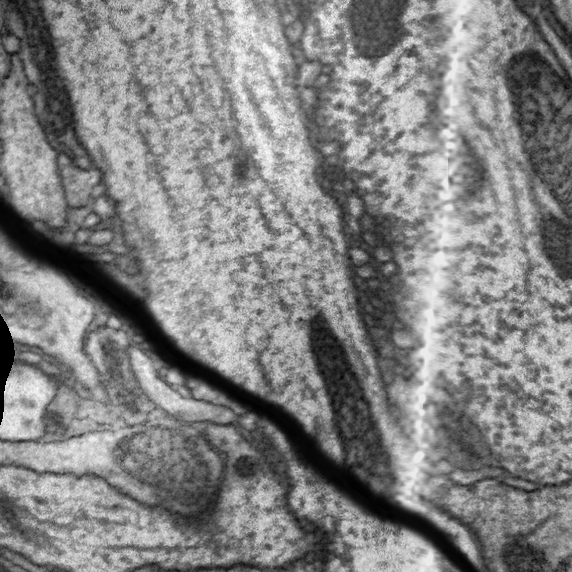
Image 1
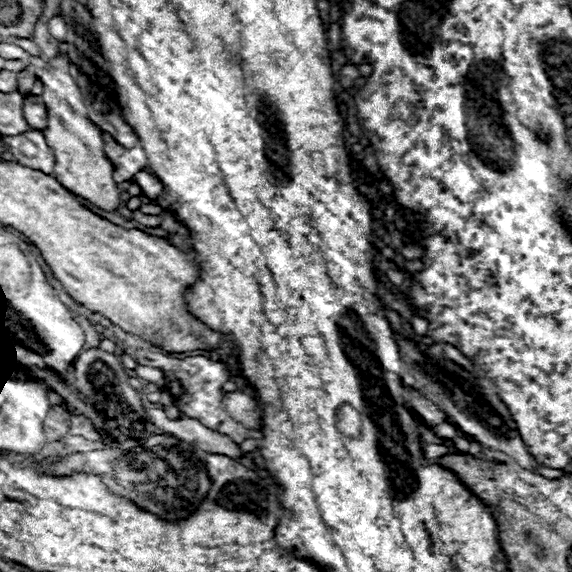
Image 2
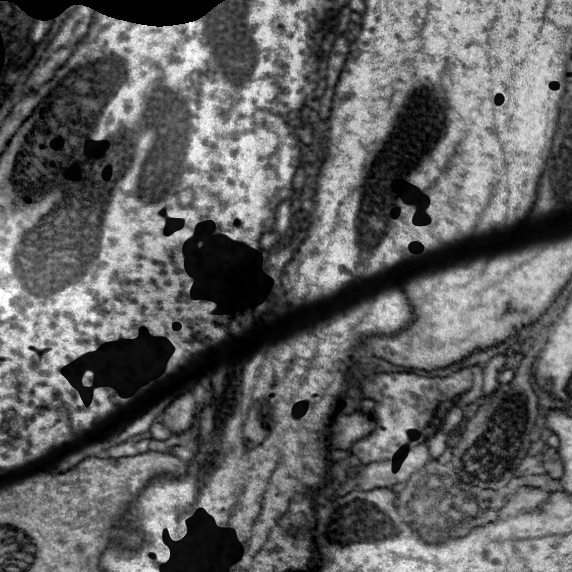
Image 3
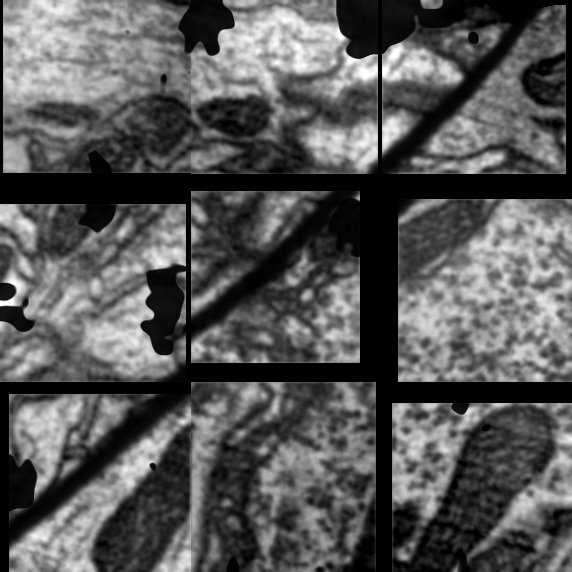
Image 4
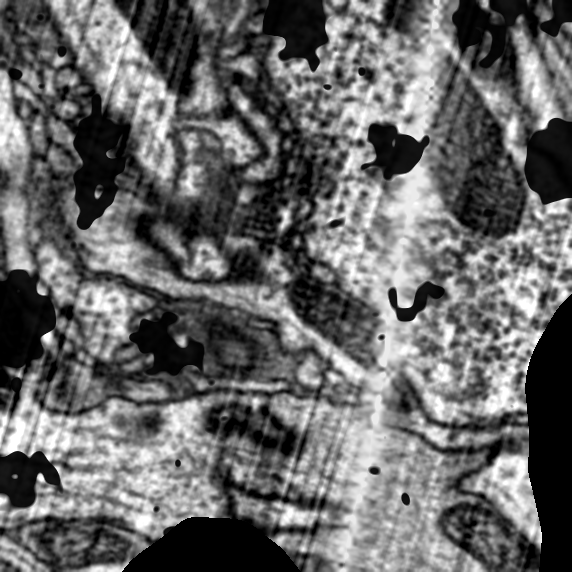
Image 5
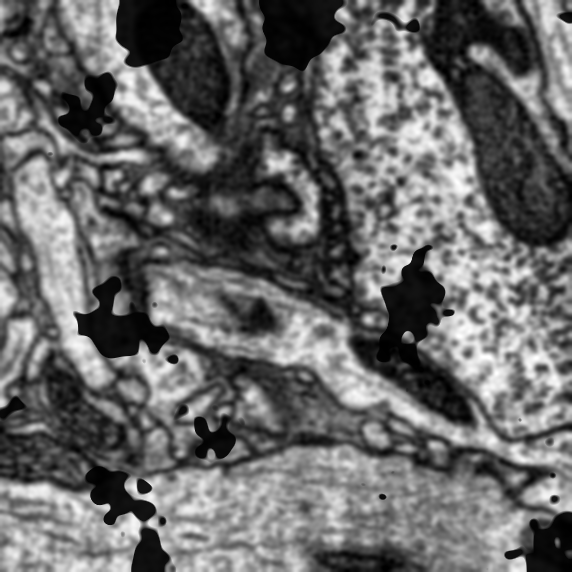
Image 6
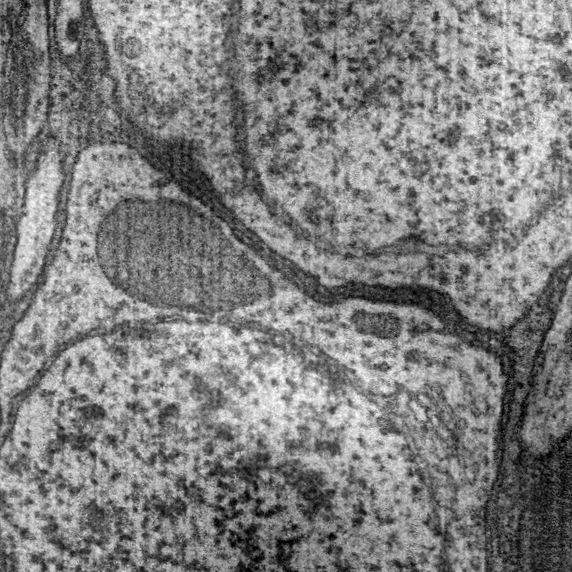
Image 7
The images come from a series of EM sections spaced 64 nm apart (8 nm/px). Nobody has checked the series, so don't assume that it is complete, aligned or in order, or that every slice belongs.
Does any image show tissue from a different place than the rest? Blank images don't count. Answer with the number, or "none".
7

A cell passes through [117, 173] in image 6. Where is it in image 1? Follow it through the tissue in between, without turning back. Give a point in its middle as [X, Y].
[106, 210]

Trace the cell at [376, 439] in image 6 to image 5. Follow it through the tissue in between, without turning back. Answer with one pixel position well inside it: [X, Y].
[308, 375]

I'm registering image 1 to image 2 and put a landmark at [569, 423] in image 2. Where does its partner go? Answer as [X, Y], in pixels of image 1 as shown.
[545, 437]

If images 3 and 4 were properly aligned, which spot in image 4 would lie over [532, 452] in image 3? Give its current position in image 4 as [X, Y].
[56, 165]

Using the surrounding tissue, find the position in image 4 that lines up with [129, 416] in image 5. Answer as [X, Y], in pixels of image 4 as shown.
[226, 121]

